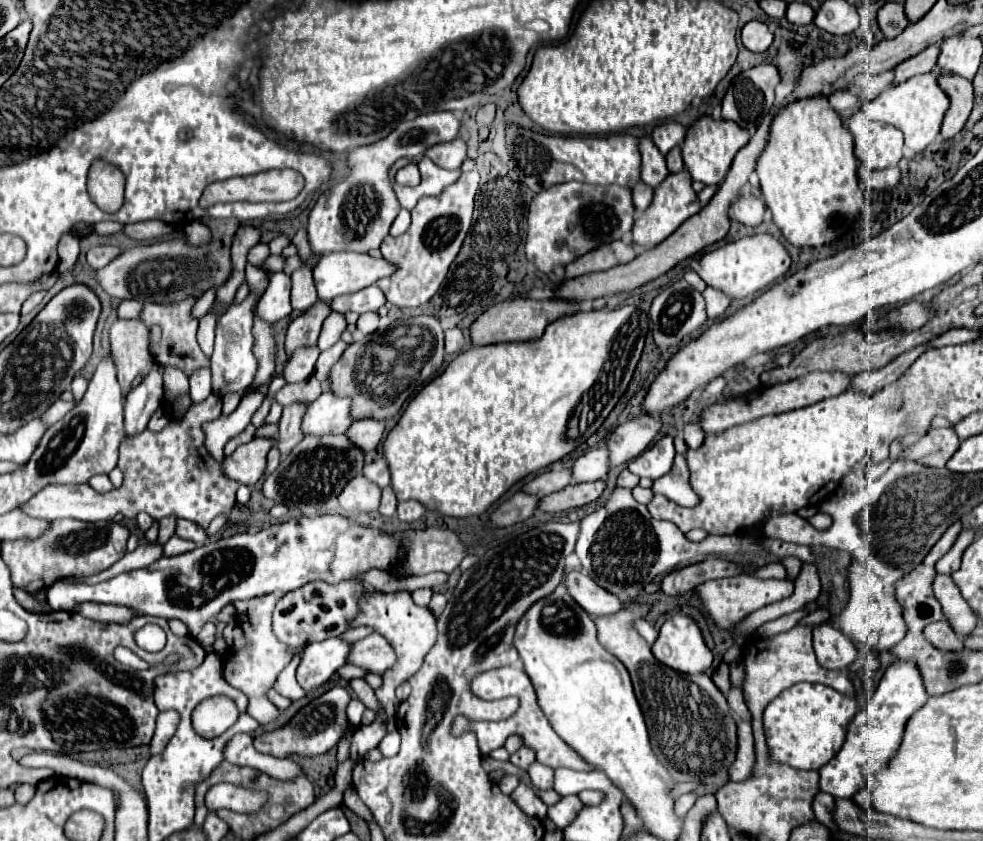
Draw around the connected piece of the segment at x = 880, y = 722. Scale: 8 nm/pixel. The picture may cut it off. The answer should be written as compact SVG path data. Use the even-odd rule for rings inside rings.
M894 662L884 678L880 680L874 696L870 698L866 710L856 712L852 722L848 724L846 742L840 748L838 756L834 756L820 772L820 790L832 794L834 798L848 798L852 800L860 790L874 786L874 776L878 770L884 770L886 764L898 754L902 744L904 726L910 716L920 710L928 700L928 694L922 686L922 678L918 668L910 662Z

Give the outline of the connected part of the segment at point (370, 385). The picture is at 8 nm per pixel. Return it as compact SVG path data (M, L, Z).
M414 316L408 320L396 320L384 334L370 334L362 338L360 342L350 344L342 358L334 364L330 380L332 390L338 396L350 396L354 406L352 414L356 420L360 418L376 418L376 420L388 420L394 414L400 412L402 404L410 398L410 394L424 386L442 366L444 362L444 330L440 326L440 320L436 316Z

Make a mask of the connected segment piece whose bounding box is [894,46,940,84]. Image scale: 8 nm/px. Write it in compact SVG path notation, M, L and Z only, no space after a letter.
M930 46L924 52L908 58L908 62L902 62L900 66L896 66L894 84L900 84L900 82L904 82L904 80L908 80L912 76L918 76L918 74L932 72L932 68L936 66L938 56L940 56L940 46Z

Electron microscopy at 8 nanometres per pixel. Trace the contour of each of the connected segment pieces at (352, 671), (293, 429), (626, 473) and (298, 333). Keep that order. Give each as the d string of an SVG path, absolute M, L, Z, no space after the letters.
M346 664L346 666L342 666L342 670L338 670L338 674L344 680L354 680L354 678L364 678L366 674L370 674L370 670L360 668L360 666L354 666L354 664Z
M296 402L284 408L280 424L278 424L278 448L282 454L290 452L306 436L302 432L302 418L306 408L308 408L306 402Z
M628 468L624 469L617 479L617 485L623 488L633 489L636 485L638 485L640 478L631 473Z
M318 302L314 308L310 308L308 312L304 312L302 316L298 316L296 320L292 320L292 324L288 326L286 332L286 354L288 358L298 350L298 348L310 348L316 346L318 336L320 336L320 328L324 318L330 314L330 304L322 304Z

